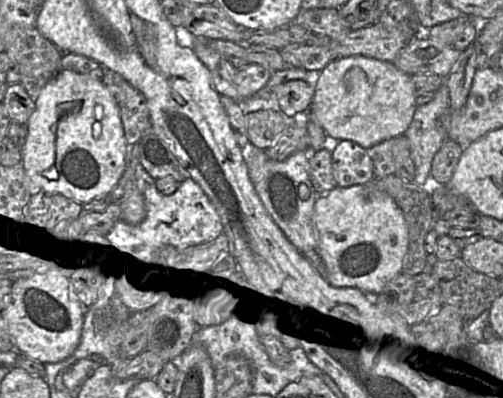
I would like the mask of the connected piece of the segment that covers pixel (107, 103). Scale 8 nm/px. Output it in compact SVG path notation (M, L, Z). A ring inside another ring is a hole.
M72 70L58 71L36 98L35 109L26 127L27 137L21 148L21 158L25 185L31 196L42 191L47 195L62 195L85 205L96 198L109 196L126 169L129 145L119 107L103 82L89 75ZM95 123L100 127L99 137L93 135Z

